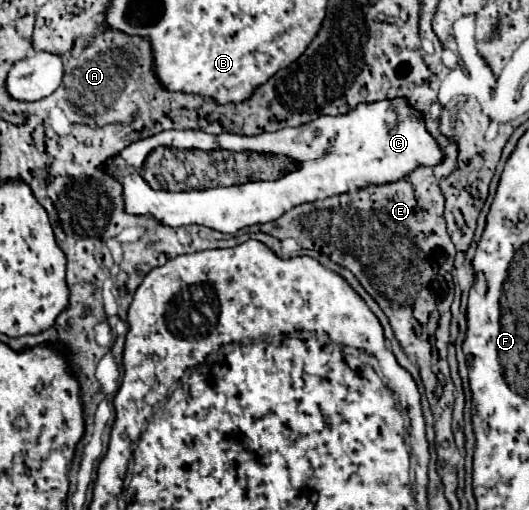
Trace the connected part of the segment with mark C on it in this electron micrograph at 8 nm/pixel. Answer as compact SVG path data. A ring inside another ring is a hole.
M395 98L395 100L377 100L371 104L357 104L351 112L339 114L339 116L319 116L307 124L295 126L295 128L281 128L275 132L263 132L259 136L237 136L237 134L207 134L199 130L165 130L161 134L155 134L151 138L139 140L131 146L127 146L121 154L117 154L109 162L109 172L123 184L123 196L125 196L125 210L129 214L151 214L159 218L167 226L187 226L187 224L201 224L209 226L217 232L235 234L237 230L243 230L253 224L265 224L273 222L279 216L283 216L287 210L315 200L325 200L335 194L349 192L349 188L365 188L365 186L383 186L397 182L405 176L409 176L415 168L421 166L435 166L443 162L443 152L437 144L437 140L427 132L425 118L421 112L413 110L413 106L407 102L407 98ZM159 146L177 146L177 148L197 148L197 150L237 150L237 152L267 152L267 154L285 154L297 160L299 168L285 174L283 178L275 182L247 182L239 186L229 188L211 188L211 190L191 190L191 192L163 192L153 190L143 176L139 176L139 168L143 168L143 156L151 152L151 148Z

